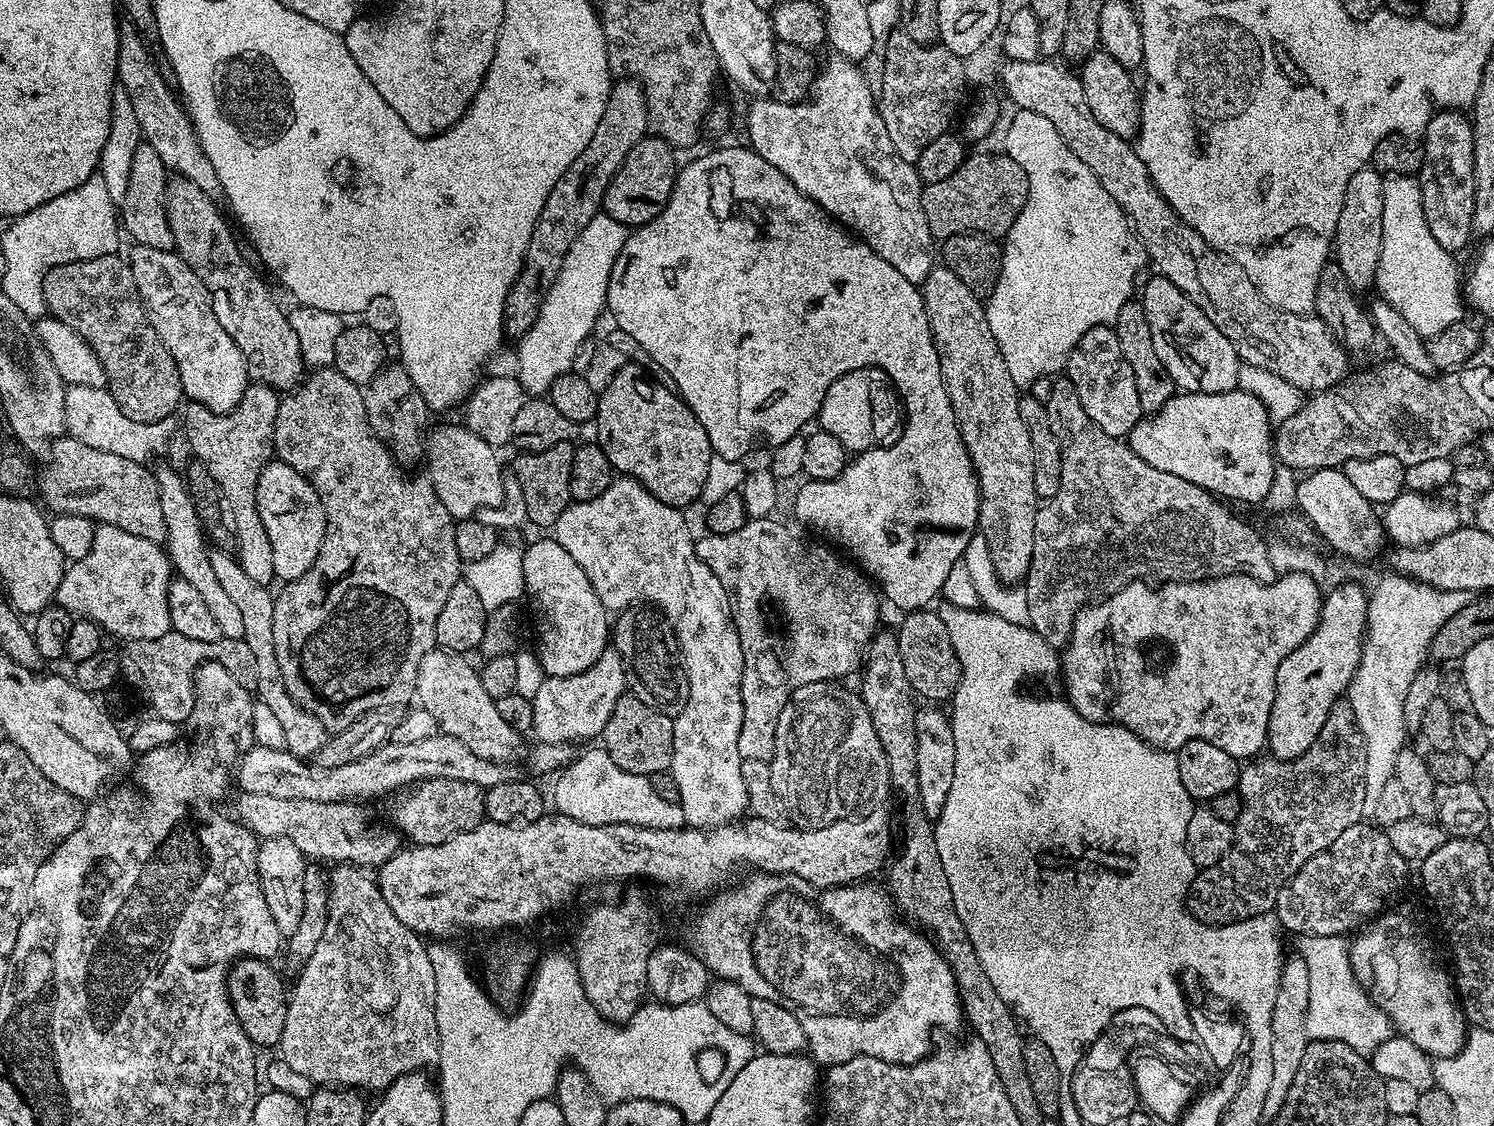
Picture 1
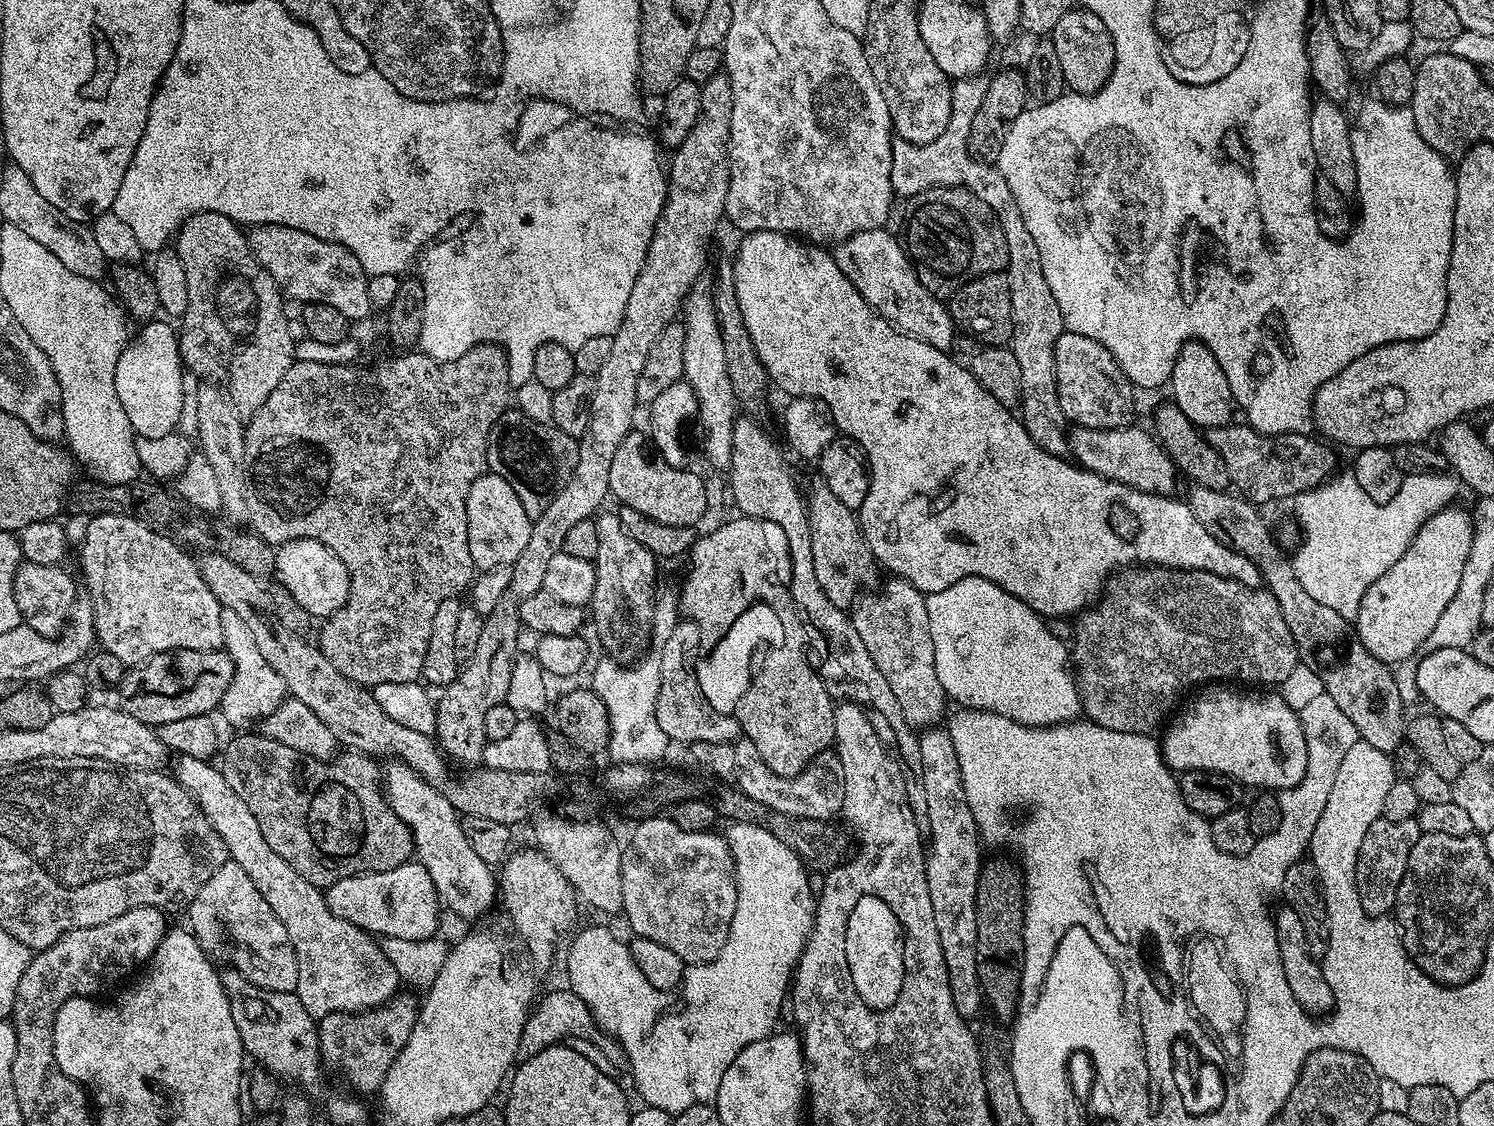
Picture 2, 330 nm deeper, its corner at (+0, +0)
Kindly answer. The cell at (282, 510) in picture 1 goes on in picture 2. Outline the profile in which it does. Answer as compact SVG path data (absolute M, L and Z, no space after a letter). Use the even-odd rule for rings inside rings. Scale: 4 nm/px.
M302 538L279 545L276 548L275 575L279 583L294 594L294 602L298 602L298 606L302 606L302 610L309 612L313 618L333 616L348 601L350 578L342 558L317 540Z

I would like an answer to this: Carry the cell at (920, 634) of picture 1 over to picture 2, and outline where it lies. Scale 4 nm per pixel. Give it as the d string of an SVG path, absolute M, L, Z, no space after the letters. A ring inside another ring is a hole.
M819 474L813 475L813 480L808 484L808 492L806 488L806 503L810 542L814 546L814 574L818 577L818 584L822 586L822 590L826 590L826 598L830 598L834 606L851 609L861 595L860 587L870 583L876 576L876 557L864 540L857 513L847 508L833 494Z

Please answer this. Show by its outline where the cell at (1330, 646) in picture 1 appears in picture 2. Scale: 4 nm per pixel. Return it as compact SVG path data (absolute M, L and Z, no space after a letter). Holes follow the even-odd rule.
M1449 506L1429 516L1410 542L1406 554L1374 582L1362 598L1354 631L1362 646L1383 664L1399 666L1411 661L1427 645L1430 630L1434 630L1442 610L1450 606L1450 598L1454 598L1458 590L1466 558L1470 556L1472 512L1456 507Z

